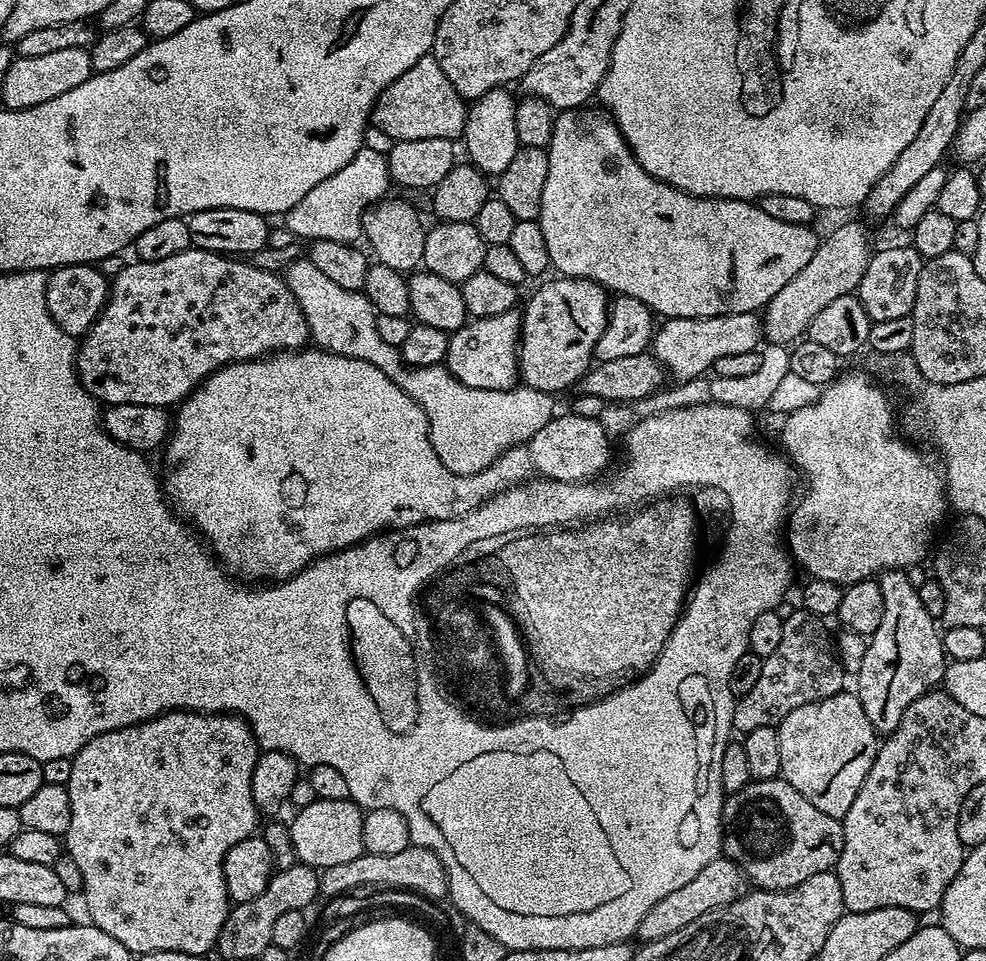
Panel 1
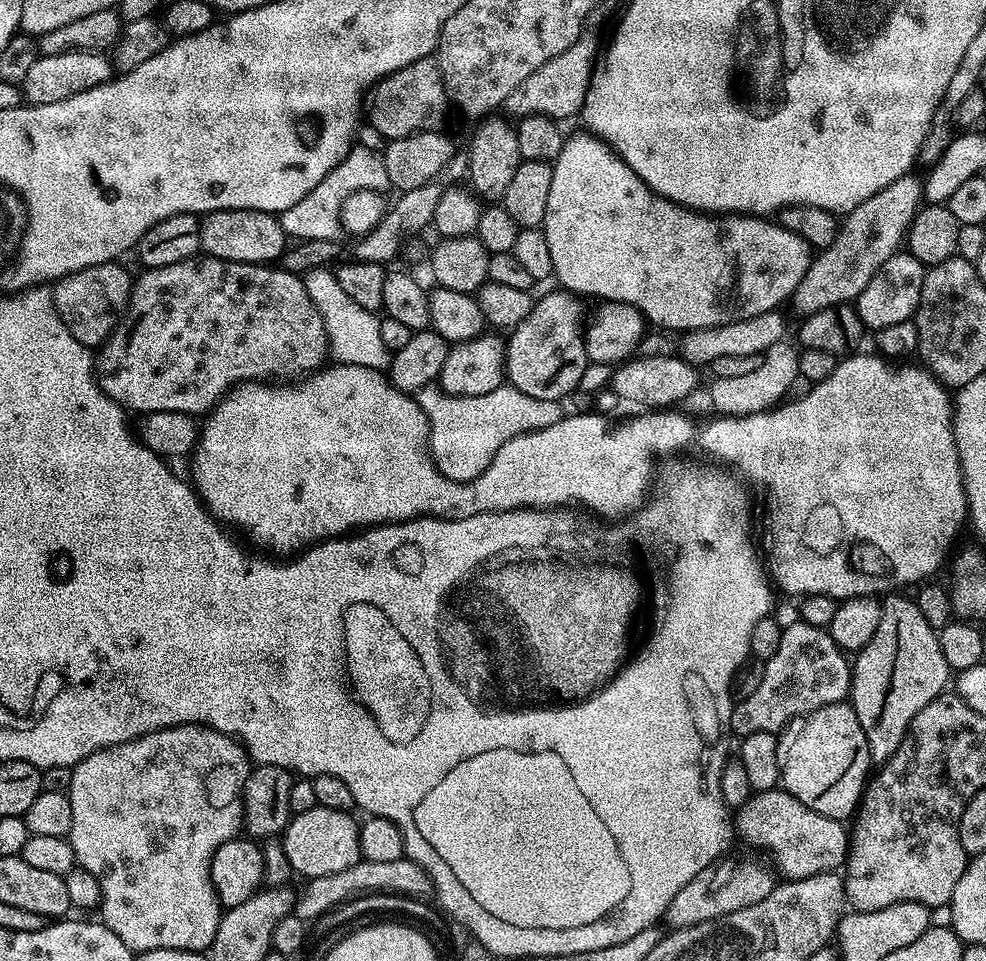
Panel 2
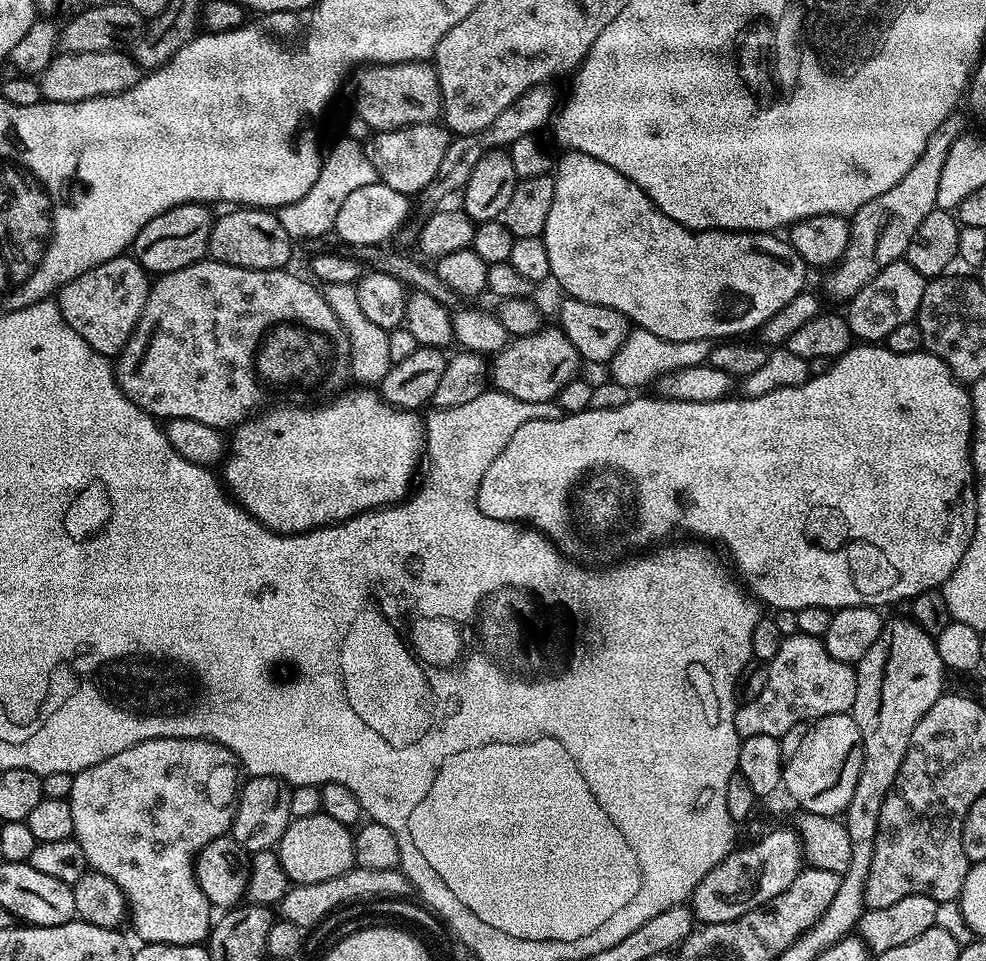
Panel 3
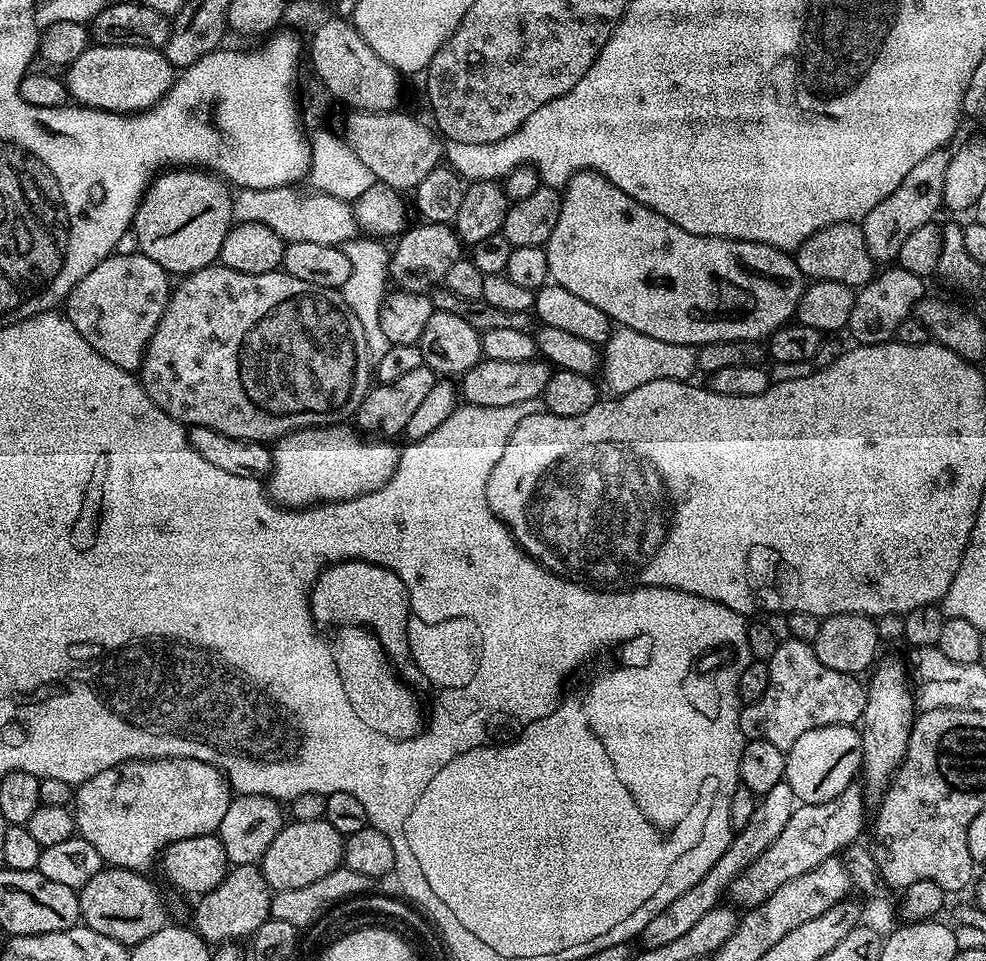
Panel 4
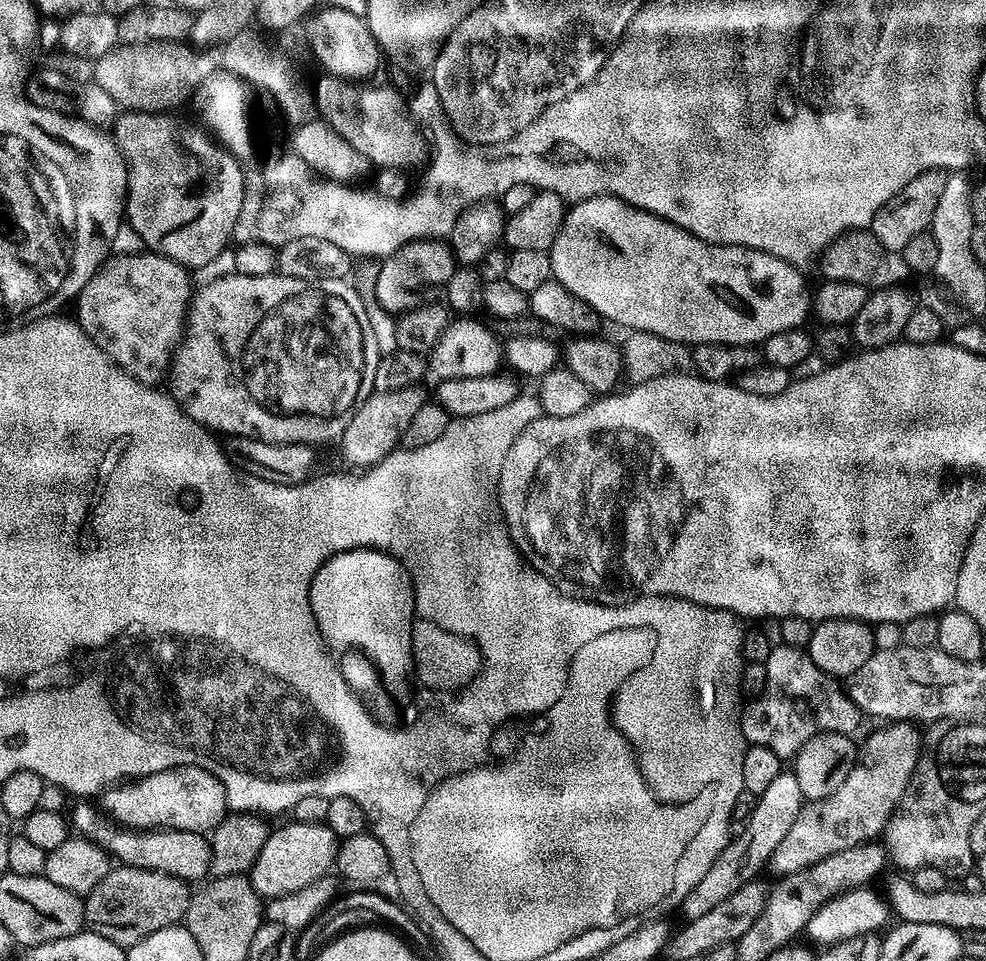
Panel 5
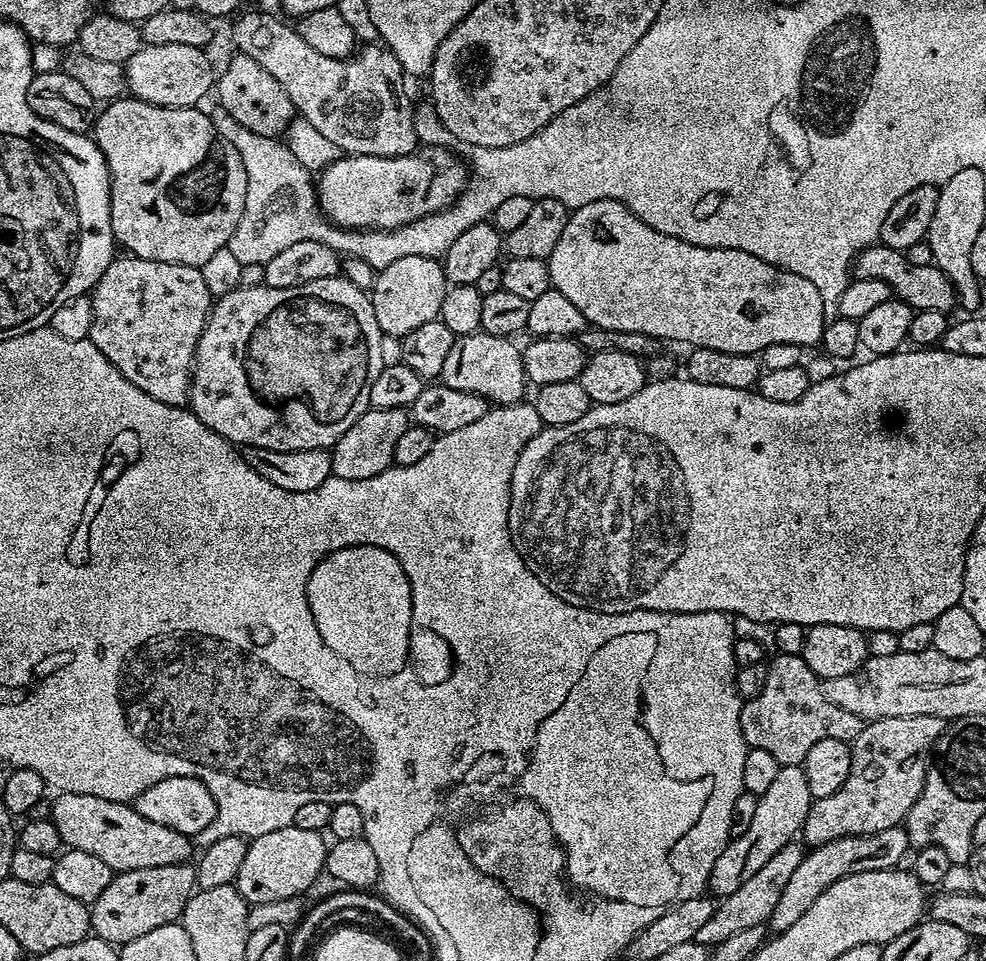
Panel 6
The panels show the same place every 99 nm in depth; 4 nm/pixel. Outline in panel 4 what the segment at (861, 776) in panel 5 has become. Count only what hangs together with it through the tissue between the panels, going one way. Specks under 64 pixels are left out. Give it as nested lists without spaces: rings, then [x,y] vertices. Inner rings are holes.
[[[856,786],[842,790],[842,794],[838,794],[838,798],[830,798],[830,802],[793,807],[790,822],[786,822],[786,830],[782,830],[782,834],[778,834],[778,838],[774,838],[774,842],[770,842],[770,846],[766,846],[766,850],[762,850],[762,854],[754,858],[754,862],[750,862],[750,866],[746,866],[746,870],[742,870],[729,885],[726,892],[730,898],[732,895],[731,903],[740,910],[757,908],[762,902],[766,902],[766,898],[770,898],[770,894],[774,894],[774,890],[778,890],[778,886],[790,882],[790,878],[798,878],[798,874],[814,870],[822,862],[833,859],[849,845],[857,843],[861,839],[860,831],[864,828],[864,808],[866,809],[866,801],[863,791]]]

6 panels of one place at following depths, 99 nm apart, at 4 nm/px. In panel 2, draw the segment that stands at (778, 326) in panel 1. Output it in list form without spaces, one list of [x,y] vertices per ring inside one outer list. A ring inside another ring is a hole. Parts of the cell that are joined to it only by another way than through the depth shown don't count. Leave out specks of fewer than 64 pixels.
[[[915,174],[898,178],[890,182],[890,186],[878,190],[878,194],[866,198],[866,202],[839,221],[834,242],[811,257],[806,274],[802,274],[802,282],[798,282],[796,291],[790,297],[790,304],[800,314],[809,316],[818,310],[826,310],[826,306],[855,301],[856,296],[866,290],[866,282],[878,274],[878,266],[901,251],[908,228],[924,199],[924,184]]]

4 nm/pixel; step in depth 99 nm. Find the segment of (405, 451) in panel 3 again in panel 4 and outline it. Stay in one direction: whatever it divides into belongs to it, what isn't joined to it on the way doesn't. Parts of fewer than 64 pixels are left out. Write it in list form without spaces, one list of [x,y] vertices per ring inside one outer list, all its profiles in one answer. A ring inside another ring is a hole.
[[[321,426],[301,428],[281,436],[271,449],[272,466],[266,480],[266,492],[273,504],[289,510],[303,510],[317,504],[338,500],[353,500],[377,492],[396,473],[396,464],[402,458],[399,447],[384,438],[365,438],[352,426]]]

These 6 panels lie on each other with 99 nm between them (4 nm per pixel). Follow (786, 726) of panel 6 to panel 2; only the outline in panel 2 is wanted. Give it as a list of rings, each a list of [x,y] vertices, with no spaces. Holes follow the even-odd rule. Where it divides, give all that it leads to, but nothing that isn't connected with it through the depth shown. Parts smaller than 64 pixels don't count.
[[[801,622],[784,629],[782,643],[778,645],[774,658],[764,661],[762,686],[758,686],[758,690],[750,694],[750,698],[735,701],[730,728],[731,731],[736,731],[737,737],[740,738],[763,732],[779,734],[794,718],[810,714],[822,706],[845,703],[849,699],[851,690],[852,669],[849,657],[841,652],[827,628],[810,626]]]

